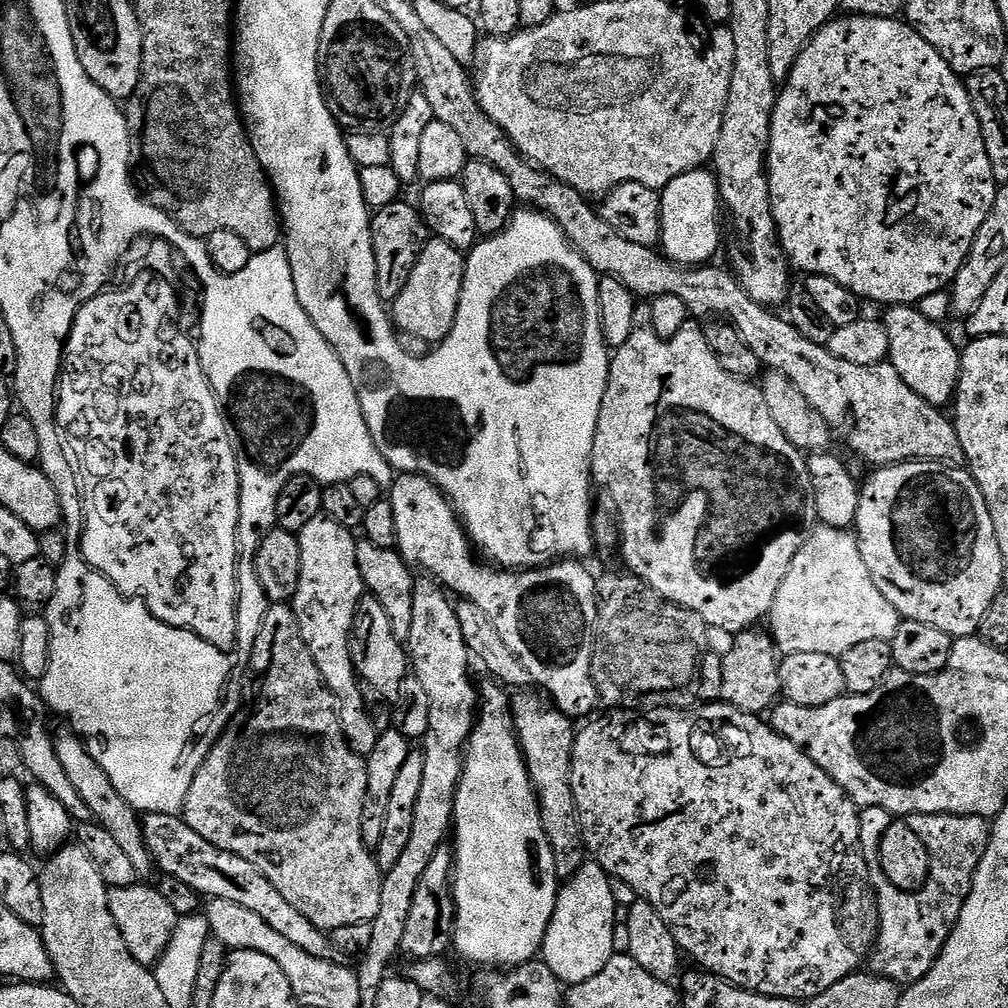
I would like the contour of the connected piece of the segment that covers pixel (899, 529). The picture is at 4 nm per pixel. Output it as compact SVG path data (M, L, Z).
M908 460L905 464L885 464L877 467L876 472L867 481L863 481L860 489L860 505L858 506L858 518L854 525L854 532L860 541L862 558L865 559L866 567L870 570L878 590L885 595L886 600L894 606L894 610L901 617L914 622L926 622L930 626L938 626L938 630L946 630L954 638L976 636L981 631L986 610L990 610L990 602L1005 587L1004 568L1006 561L1002 558L1002 546L998 534L994 530L994 518L990 518L990 510L986 506L986 498L978 486L978 482L972 477L967 467L961 468L952 462L943 460Z

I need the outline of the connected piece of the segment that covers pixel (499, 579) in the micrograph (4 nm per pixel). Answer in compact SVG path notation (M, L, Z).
M405 472L393 479L390 491L394 506L394 530L398 530L396 548L409 565L417 569L424 568L420 570L439 581L445 589L482 608L494 622L498 634L502 634L502 642L506 642L506 646L510 646L513 655L520 660L527 675L533 679L535 677L546 688L547 695L561 712L573 718L591 717L591 712L595 710L596 704L601 703L601 699L596 678L592 675L598 639L597 577L592 576L591 570L584 565L587 563L576 558L565 558L527 570L501 570L496 566L483 568L478 561L472 560L473 549L462 531L462 521L452 501L436 487L433 480L416 472Z

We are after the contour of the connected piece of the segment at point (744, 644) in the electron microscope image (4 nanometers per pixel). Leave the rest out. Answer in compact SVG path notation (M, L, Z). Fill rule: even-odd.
M745 630L733 639L730 647L723 653L724 669L722 682L718 685L723 703L733 704L738 710L753 714L764 714L781 699L780 660L776 641L767 631Z

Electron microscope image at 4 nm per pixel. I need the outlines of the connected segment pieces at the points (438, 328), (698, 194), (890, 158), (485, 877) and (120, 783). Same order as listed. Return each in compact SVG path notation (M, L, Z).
M429 239L418 258L418 266L414 266L414 274L410 274L410 282L406 282L406 286L402 286L402 294L391 301L390 315L395 327L406 336L426 338L431 346L443 342L450 334L460 309L465 263L465 253L450 242Z
M696 168L692 172L687 172L678 178L674 178L674 182L667 184L662 189L660 204L663 206L662 224L664 226L664 234L662 237L662 251L664 255L670 257L671 260L678 261L679 264L707 265L711 261L708 259L720 248L720 208L722 212L722 197L720 195L719 179L711 171L704 168Z
M844 14L839 18L829 20L813 34L812 40L804 47L799 58L796 59L792 71L787 73L786 80L788 80L788 85L785 88L783 85L779 89L774 114L772 115L772 130L770 146L768 147L768 181L770 182L770 190L773 193L773 212L776 215L776 225L780 229L781 243L784 245L791 267L797 273L804 272L803 274L814 276L830 276L842 282L855 296L859 296L861 301L873 300L876 304L884 304L883 306L894 304L916 306L919 305L922 298L926 298L926 294L945 291L951 285L952 279L958 274L961 266L968 261L970 246L974 242L978 230L982 230L982 222L986 222L986 214L990 214L990 206L994 206L994 198L998 187L998 181L990 162L990 154L986 152L984 131L978 120L978 114L972 105L967 83L961 79L956 69L944 59L942 53L929 40L922 38L922 34L903 19L891 16L853 16L851 14Z
M503 687L483 689L483 704L478 712L476 728L472 731L472 738L466 749L464 774L456 791L456 815L454 817L454 899L456 902L456 919L454 921L454 952L464 960L469 960L476 966L515 966L527 964L529 960L537 959L544 944L547 930L555 913L556 898L562 887L561 877L556 870L556 851L552 849L552 842L544 829L544 818L540 812L540 802L528 771L528 763L524 758L524 751L516 732L516 722L512 718L512 705L509 693L504 693Z
M69 555L59 565L58 590L54 590L54 598L46 606L46 619L52 630L52 661L48 667L48 675L42 681L42 695L47 707L53 713L64 711L72 719L73 726L77 728L73 729L85 741L93 745L94 743L100 744L98 759L101 766L133 808L144 814L179 813L190 794L190 788L200 767L204 765L204 759L208 757L213 746L220 739L220 735L230 723L228 708L223 704L224 687L227 686L228 675L232 672L232 664L228 661L229 653L223 648L216 647L209 640L197 636L196 633L189 632L186 628L175 628L170 624L165 624L148 609L143 599L129 598L103 572L97 572L95 568L91 568L84 561L83 555L75 555Z

